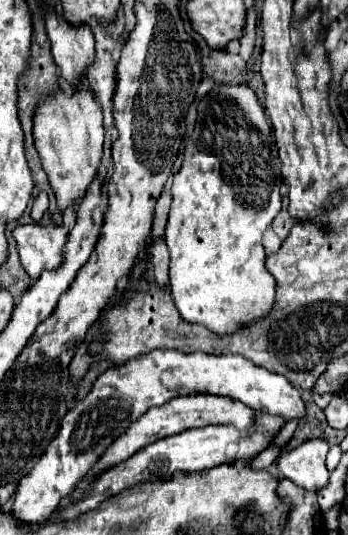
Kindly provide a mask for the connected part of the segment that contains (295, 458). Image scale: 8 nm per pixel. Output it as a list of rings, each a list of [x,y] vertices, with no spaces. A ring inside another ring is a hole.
[[[309,439],[301,443],[295,451],[289,451],[279,457],[279,471],[283,477],[291,479],[305,491],[319,493],[327,487],[331,475],[325,465],[327,451],[329,443],[325,439]]]

